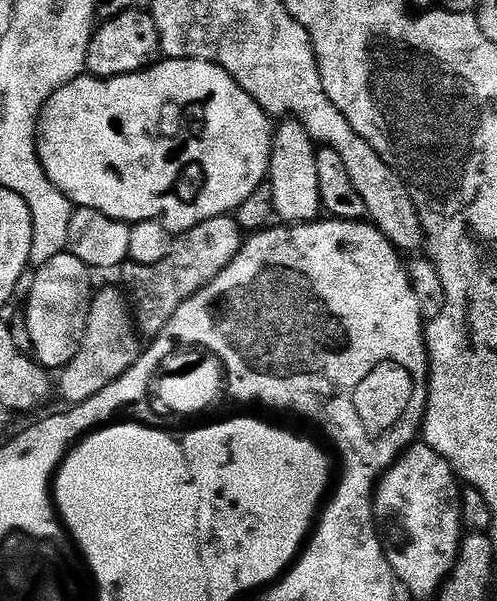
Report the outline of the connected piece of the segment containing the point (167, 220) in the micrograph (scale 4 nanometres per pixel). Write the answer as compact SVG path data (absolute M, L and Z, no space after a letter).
M195 58L158 60L137 74L125 74L119 78L83 76L72 80L46 101L36 127L38 162L42 171L47 180L75 207L95 210L112 220L127 224L159 222L172 236L185 234L186 231L196 228L196 224L204 224L204 220L225 218L237 210L240 204L244 204L244 200L248 200L248 196L252 196L252 192L256 192L259 186L267 181L270 172L271 141L272 122L266 113L219 66Z

